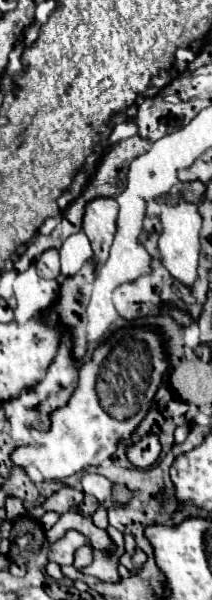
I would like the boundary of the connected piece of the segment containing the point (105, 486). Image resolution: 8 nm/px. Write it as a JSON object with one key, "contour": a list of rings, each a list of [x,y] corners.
{"contour":[[[85,474],[81,478],[81,486],[83,486],[85,494],[95,496],[99,502],[109,500],[109,496],[111,496],[111,482],[101,474]]]}

